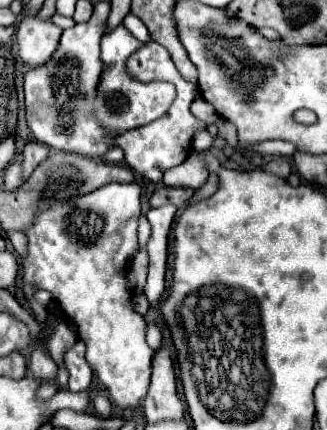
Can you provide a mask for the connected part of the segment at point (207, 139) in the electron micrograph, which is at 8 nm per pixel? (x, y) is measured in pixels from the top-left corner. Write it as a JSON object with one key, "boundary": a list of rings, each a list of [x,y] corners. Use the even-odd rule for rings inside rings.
{"boundary":[[[207,130],[198,131],[192,140],[192,148],[196,151],[207,150],[212,145],[213,140]]]}

